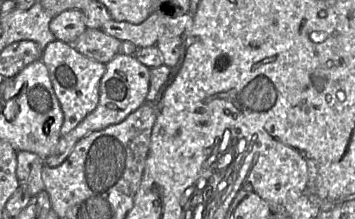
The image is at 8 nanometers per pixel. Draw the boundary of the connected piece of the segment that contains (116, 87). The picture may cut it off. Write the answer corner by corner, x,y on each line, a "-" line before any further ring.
118,53
106,64
106,70
99,86
99,102
75,129
61,136
55,151
44,159
44,165
55,167
69,156
76,143
88,134
103,130
108,126
122,122
130,113
146,103
149,90
150,69
139,62
136,57

